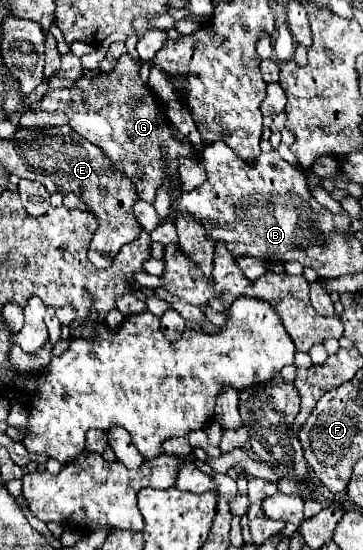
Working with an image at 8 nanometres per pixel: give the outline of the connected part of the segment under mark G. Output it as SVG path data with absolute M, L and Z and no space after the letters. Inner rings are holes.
M137 35L127 38L127 55L119 57L115 69L103 77L81 77L73 87L69 89L57 89L47 91L39 103L43 111L63 111L69 117L71 127L85 139L89 139L93 145L101 147L103 153L113 161L113 165L121 171L125 171L131 181L137 185L139 199L153 203L157 187L161 185L165 177L165 163L161 155L161 143L167 143L169 149L169 179L171 179L171 199L179 197L179 181L175 177L177 173L177 157L193 157L195 149L189 141L179 143L177 137L179 131L171 127L167 115L165 115L165 103L161 103L147 85L143 85L139 77L139 67L135 63L137 59Z

